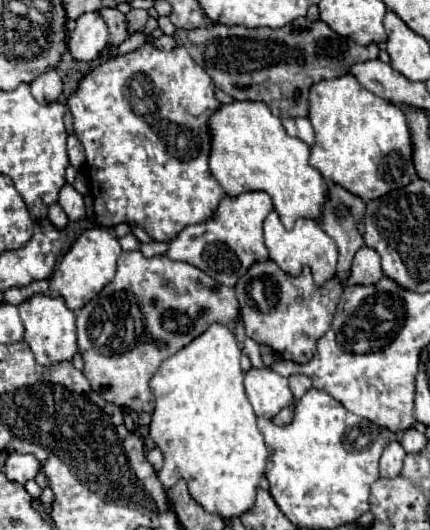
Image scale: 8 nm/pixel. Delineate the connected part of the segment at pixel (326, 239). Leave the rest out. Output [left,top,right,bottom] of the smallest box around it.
[264,210,338,286]

